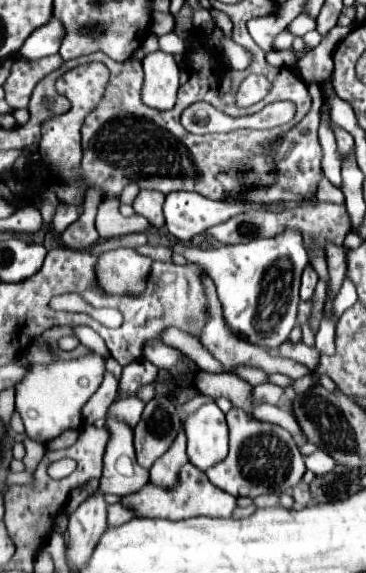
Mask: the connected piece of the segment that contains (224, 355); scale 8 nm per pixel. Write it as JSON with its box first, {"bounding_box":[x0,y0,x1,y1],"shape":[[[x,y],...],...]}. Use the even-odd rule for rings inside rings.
{"bounding_box":[202,278,310,378],"shape":[[[210,278],[204,280],[204,286],[206,286],[206,296],[208,296],[208,306],[210,306],[210,320],[206,322],[206,328],[202,330],[202,344],[212,352],[212,356],[216,360],[220,360],[222,364],[226,364],[228,368],[236,366],[236,364],[250,364],[250,366],[258,366],[262,368],[264,372],[282,372],[282,374],[288,374],[290,378],[300,378],[304,374],[308,374],[310,370],[302,364],[296,364],[292,360],[286,360],[286,358],[280,358],[280,356],[272,356],[268,350],[260,348],[260,346],[254,346],[238,336],[232,336],[228,330],[226,330],[226,324],[222,320],[222,308],[218,304],[218,296],[214,284]]]}

